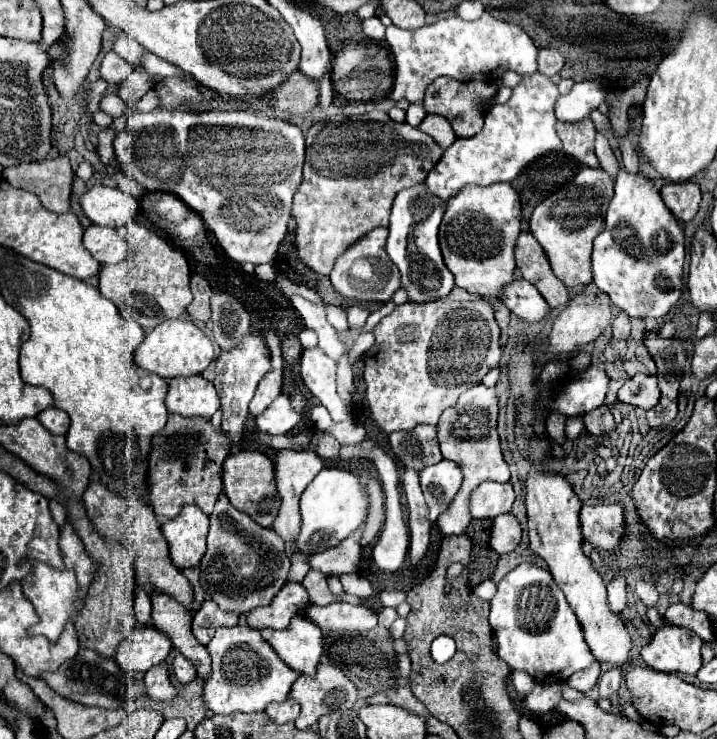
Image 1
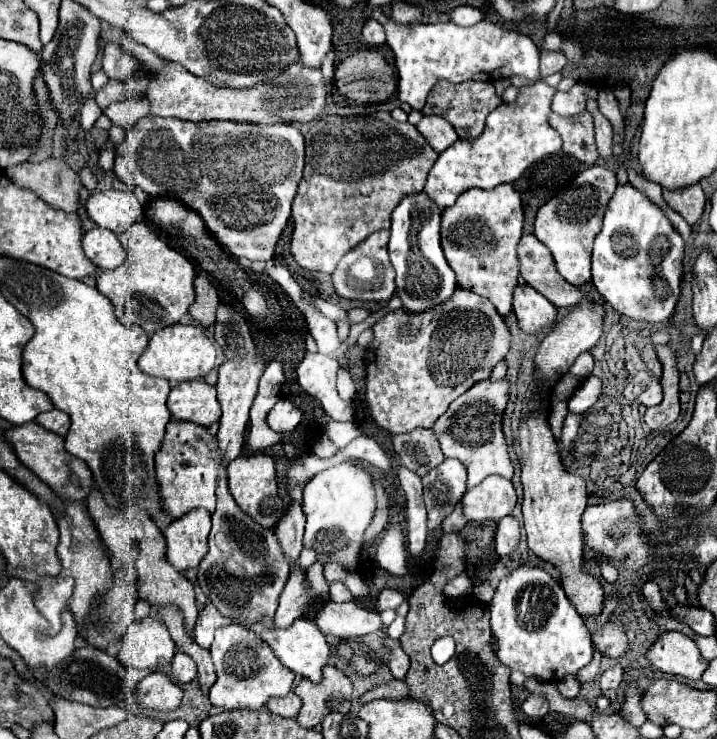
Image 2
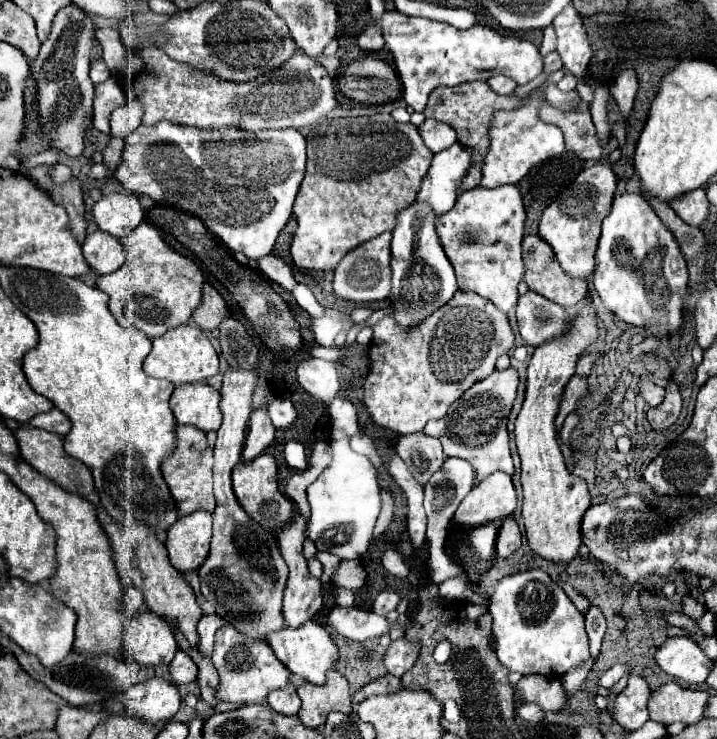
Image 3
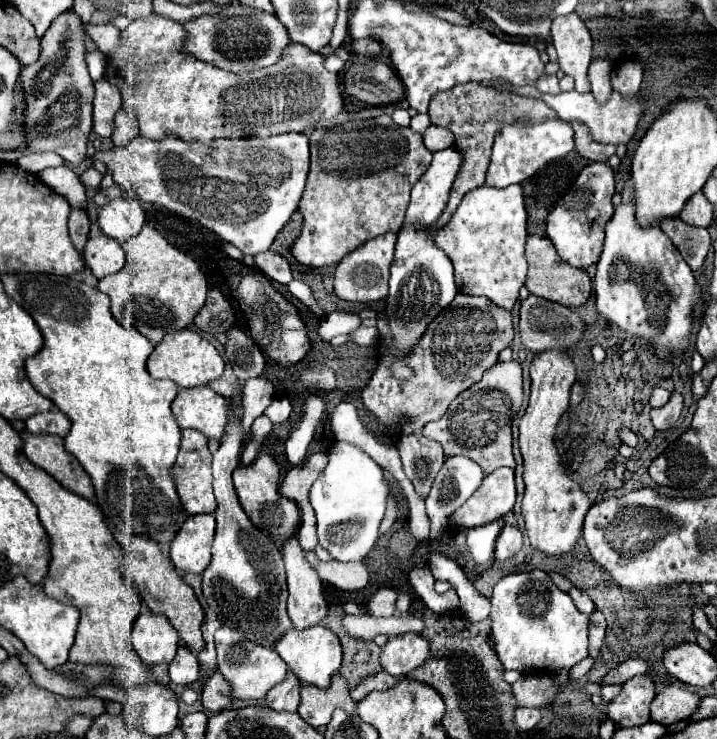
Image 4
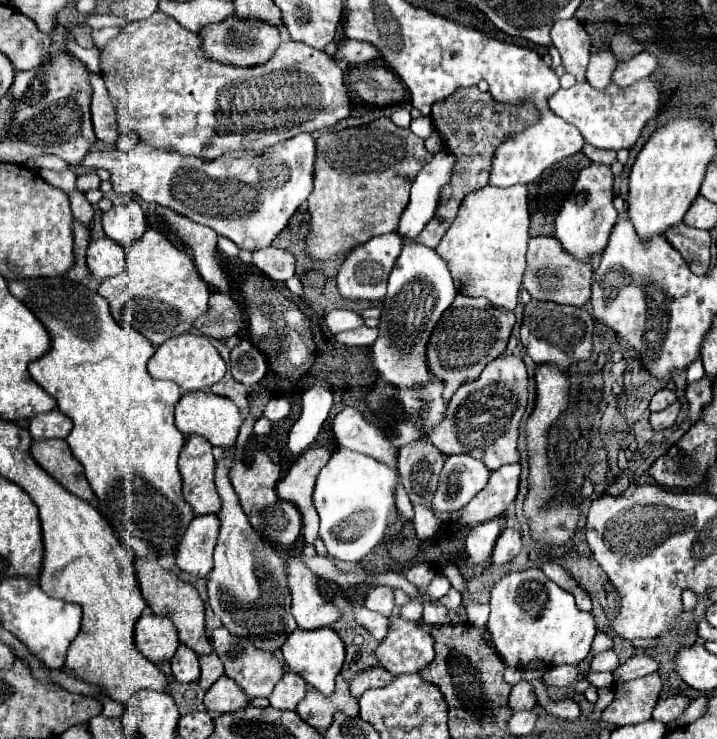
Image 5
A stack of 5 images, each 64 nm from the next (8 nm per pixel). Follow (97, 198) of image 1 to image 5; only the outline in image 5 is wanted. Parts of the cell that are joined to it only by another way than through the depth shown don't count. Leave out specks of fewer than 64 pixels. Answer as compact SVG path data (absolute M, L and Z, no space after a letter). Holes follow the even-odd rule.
M136 200L112 206L102 214L102 228L108 238L124 248L130 248L146 230L146 218Z

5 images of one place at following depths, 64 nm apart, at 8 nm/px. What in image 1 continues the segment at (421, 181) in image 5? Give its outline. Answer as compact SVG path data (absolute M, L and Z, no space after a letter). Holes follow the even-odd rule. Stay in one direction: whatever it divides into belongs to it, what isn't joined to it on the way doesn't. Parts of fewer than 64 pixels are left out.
M540 72L520 78L520 84L512 88L510 100L506 104L494 104L486 112L484 128L470 140L456 140L456 144L452 144L444 152L442 160L430 170L426 186L440 200L448 200L466 184L488 186L494 182L510 182L518 176L524 164L562 146L556 132L554 114L554 104L560 96L558 86Z

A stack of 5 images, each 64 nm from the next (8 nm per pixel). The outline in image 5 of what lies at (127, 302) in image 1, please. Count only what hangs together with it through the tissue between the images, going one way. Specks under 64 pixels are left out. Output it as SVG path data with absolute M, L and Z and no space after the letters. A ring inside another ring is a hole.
M152 228L128 248L128 268L114 278L106 278L98 292L108 300L110 314L120 326L138 330L154 346L188 332L194 320L206 312L210 296L210 288L198 276L194 260Z

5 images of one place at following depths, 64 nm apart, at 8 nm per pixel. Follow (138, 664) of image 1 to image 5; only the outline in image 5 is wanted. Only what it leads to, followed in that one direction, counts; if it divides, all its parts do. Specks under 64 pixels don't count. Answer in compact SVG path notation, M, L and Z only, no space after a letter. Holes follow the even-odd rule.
M144 614L136 624L136 646L152 664L170 662L176 654L180 640L174 624L166 616Z

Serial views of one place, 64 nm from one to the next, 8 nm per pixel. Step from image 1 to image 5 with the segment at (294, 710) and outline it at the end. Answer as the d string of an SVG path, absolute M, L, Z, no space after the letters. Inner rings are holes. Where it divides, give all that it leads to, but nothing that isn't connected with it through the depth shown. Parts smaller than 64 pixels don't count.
M286 670L286 674L278 682L278 686L274 686L274 692L268 698L270 706L278 710L294 710L296 704L306 696L306 688L308 684L298 674Z

